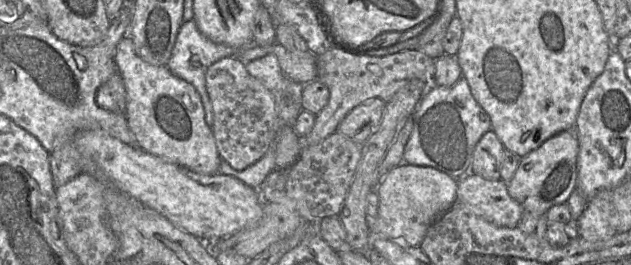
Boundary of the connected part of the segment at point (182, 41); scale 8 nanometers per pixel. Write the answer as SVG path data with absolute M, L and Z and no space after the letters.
M193 19L183 21L171 52L171 56L166 64L169 71L176 77L191 84L200 95L205 114L205 122L211 128L213 125L212 105L206 89L205 74L207 69L217 61L235 56L235 49L220 43L215 43L202 35Z

